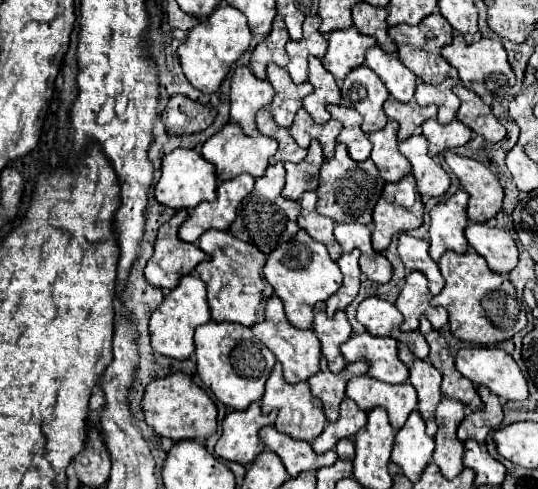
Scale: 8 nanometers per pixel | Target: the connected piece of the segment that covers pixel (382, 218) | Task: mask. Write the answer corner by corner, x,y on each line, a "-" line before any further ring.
387,185
375,205
372,218
372,247
375,251
385,251
395,233
403,233
401,229
417,229
423,223
423,203
421,199
417,199
413,207
405,209
395,201
393,185

